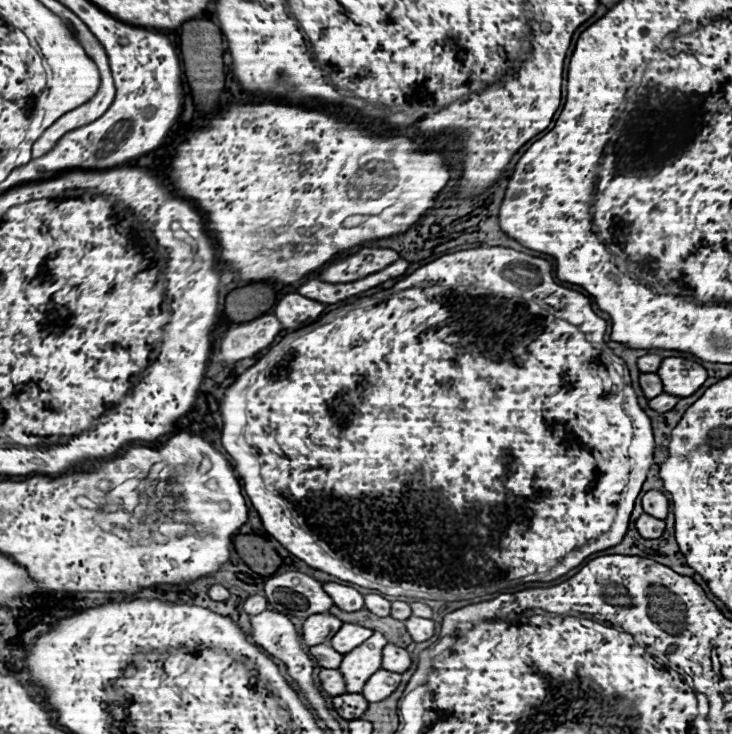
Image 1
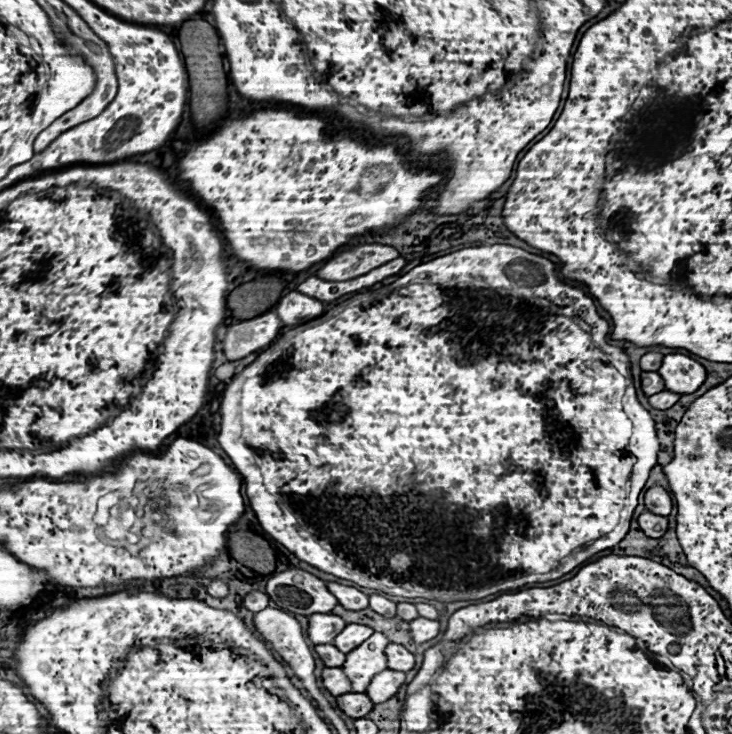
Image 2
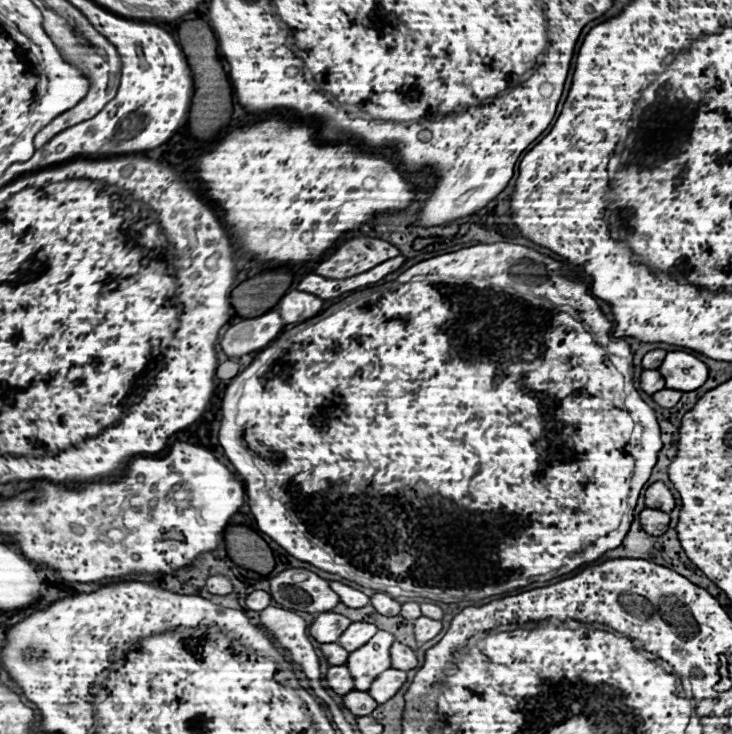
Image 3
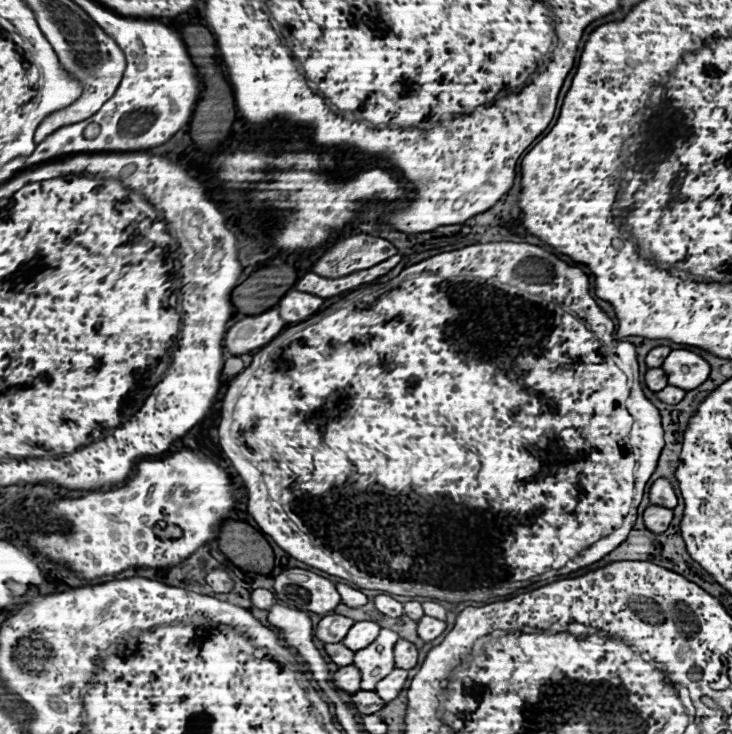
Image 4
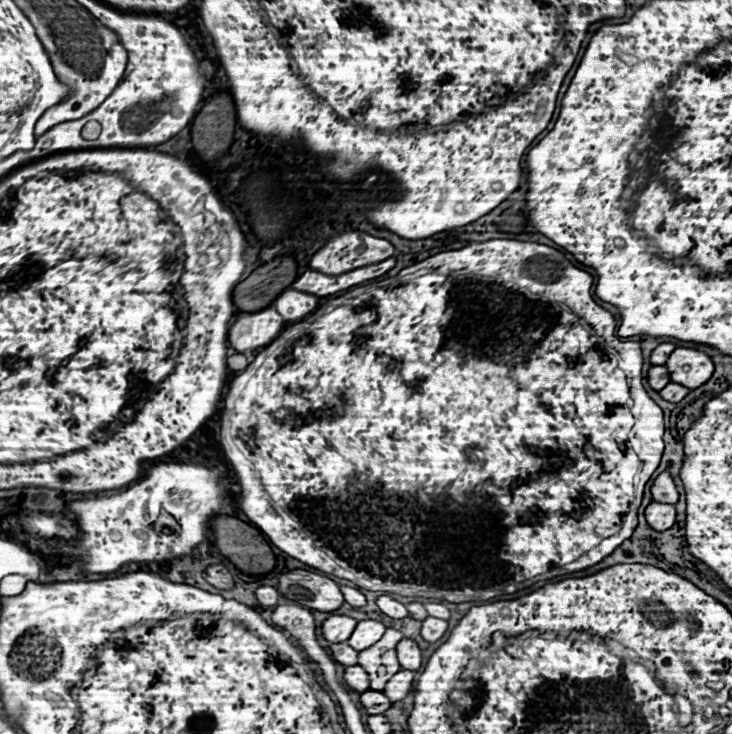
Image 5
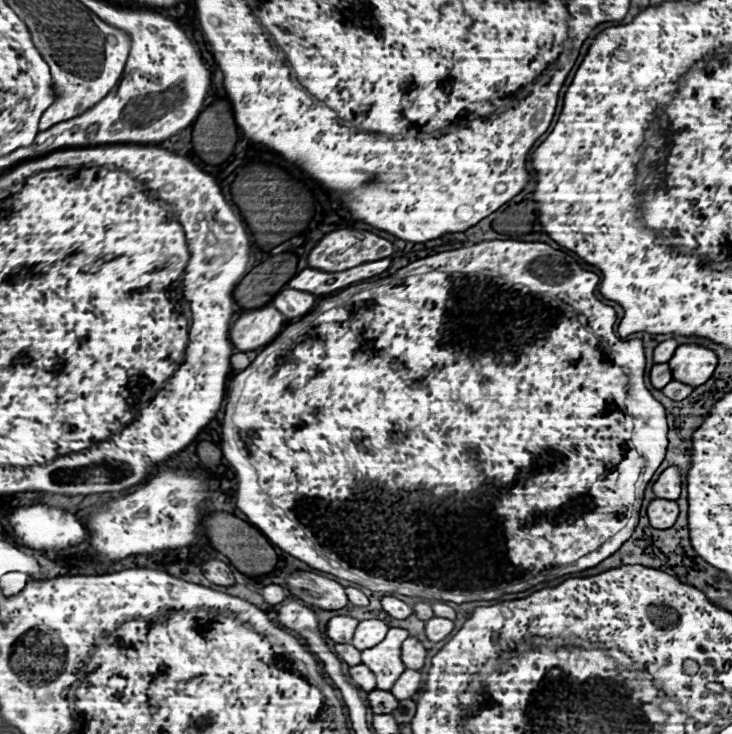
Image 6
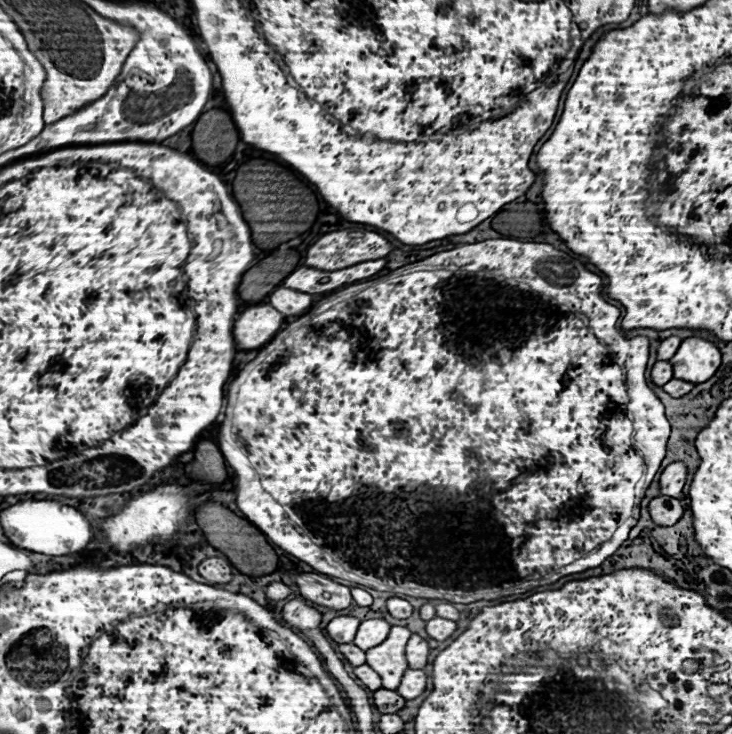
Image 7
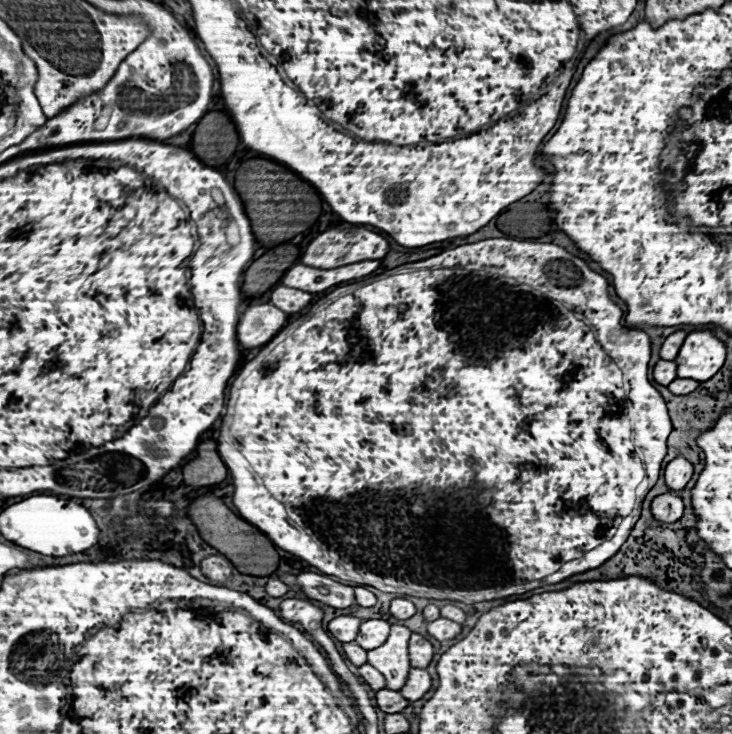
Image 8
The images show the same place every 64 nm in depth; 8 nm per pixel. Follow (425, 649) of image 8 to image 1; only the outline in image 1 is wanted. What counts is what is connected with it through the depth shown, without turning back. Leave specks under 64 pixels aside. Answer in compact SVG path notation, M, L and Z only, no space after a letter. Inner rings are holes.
M386 644L384 646L384 658L382 658L382 668L384 670L390 670L390 672L406 672L412 664L412 658L410 654L400 648L400 646L394 646L394 644Z

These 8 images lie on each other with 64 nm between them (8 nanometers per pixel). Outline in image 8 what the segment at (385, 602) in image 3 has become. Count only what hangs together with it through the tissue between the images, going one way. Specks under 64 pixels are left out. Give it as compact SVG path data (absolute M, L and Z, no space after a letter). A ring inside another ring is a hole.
M394 598L390 604L390 614L398 620L408 620L416 614L416 606L406 598Z

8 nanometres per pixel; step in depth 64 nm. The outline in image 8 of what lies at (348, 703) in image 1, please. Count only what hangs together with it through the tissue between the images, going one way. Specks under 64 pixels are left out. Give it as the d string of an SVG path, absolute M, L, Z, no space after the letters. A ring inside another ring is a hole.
M382 688L376 692L376 702L382 712L402 712L402 708L406 708L406 704L410 704L400 692L388 690L388 688Z

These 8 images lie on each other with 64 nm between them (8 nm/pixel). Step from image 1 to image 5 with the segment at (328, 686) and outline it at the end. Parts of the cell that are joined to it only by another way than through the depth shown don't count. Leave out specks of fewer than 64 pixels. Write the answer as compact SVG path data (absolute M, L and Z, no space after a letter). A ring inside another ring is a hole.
M348 666L344 670L344 684L356 692L366 692L370 688L368 684L368 672L362 666Z

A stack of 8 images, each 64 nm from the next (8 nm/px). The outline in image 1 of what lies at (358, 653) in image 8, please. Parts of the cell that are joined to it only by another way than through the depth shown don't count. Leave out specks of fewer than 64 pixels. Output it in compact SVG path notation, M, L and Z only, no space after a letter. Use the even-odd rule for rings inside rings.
M330 644L312 646L310 654L318 660L318 666L322 666L322 668L338 668L342 662L342 654L336 652Z

